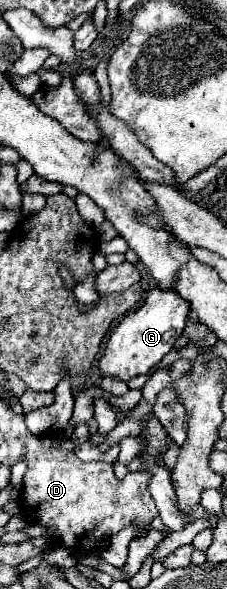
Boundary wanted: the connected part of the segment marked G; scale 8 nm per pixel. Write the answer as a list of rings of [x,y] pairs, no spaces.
[[[154,287],[146,293],[144,303],[128,313],[118,327],[112,331],[104,355],[98,363],[102,375],[116,375],[124,381],[132,379],[134,375],[148,375],[148,371],[162,361],[164,355],[168,355],[174,347],[174,341],[180,337],[180,333],[186,327],[186,317],[190,313],[190,303],[182,299],[174,289],[160,289]]]

